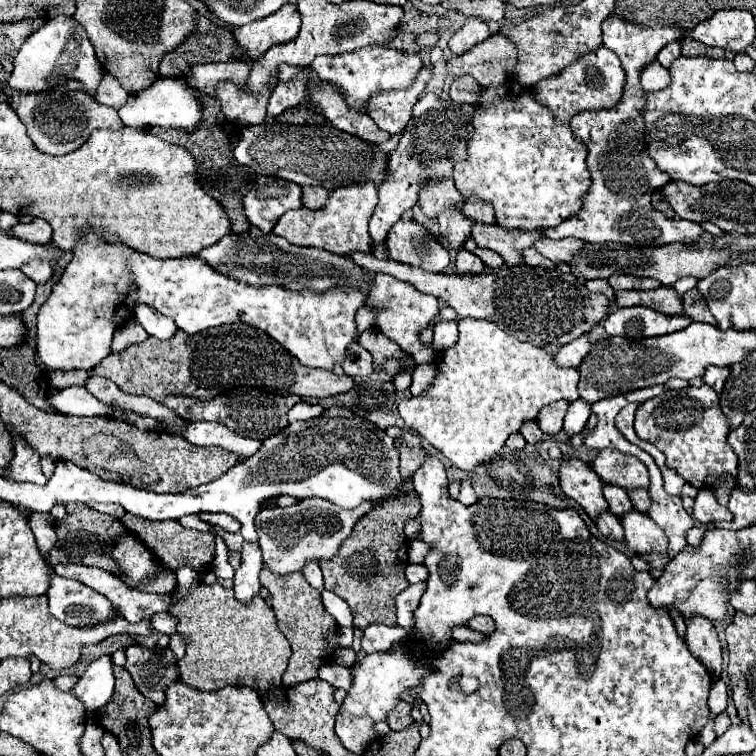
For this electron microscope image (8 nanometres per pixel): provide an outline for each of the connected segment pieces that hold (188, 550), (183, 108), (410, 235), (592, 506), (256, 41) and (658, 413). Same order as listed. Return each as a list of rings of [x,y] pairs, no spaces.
[[[125,515],[123,517],[123,525],[133,531],[139,539],[143,539],[143,543],[155,551],[155,557],[159,557],[159,561],[165,567],[171,569],[179,569],[179,567],[191,567],[197,573],[205,573],[213,561],[215,555],[215,543],[213,543],[213,535],[205,533],[205,531],[195,531],[195,529],[187,529],[183,525],[179,525],[179,521],[149,521],[149,519],[139,519],[133,515]]]
[[[161,77],[151,87],[147,87],[147,91],[139,91],[135,95],[129,95],[123,109],[119,109],[119,117],[129,127],[139,127],[139,129],[175,127],[175,129],[181,129],[187,133],[195,133],[199,123],[203,121],[203,109],[205,107],[195,97],[193,87],[187,83],[187,79],[183,79],[183,77],[181,79],[179,77]]]
[[[397,221],[387,235],[389,257],[425,271],[443,271],[449,265],[449,253],[427,229],[415,221]]]
[[[567,459],[559,471],[559,483],[567,497],[579,503],[591,521],[609,509],[603,497],[603,481],[581,459]]]
[[[287,3],[267,19],[261,19],[243,27],[235,27],[233,35],[239,47],[255,61],[269,47],[295,39],[299,33],[299,27],[301,27],[301,15],[297,11],[297,3]]]
[[[689,385],[685,389],[667,389],[637,407],[635,433],[653,443],[665,457],[667,467],[675,469],[689,485],[709,489],[715,477],[723,473],[737,475],[737,455],[727,443],[727,419],[719,407],[719,395],[709,385]]]

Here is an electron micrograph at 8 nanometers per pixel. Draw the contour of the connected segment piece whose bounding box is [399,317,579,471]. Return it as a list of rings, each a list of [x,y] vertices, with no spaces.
[[[461,317],[457,343],[445,351],[439,351],[433,363],[437,367],[433,383],[421,395],[401,401],[399,415],[403,417],[407,427],[417,431],[435,449],[439,449],[455,467],[463,471],[473,471],[473,467],[489,463],[503,449],[507,437],[519,433],[523,423],[535,421],[539,411],[551,401],[579,399],[579,371],[575,367],[559,367],[551,353],[533,347],[531,343],[517,341],[513,335],[507,335],[491,321]]]

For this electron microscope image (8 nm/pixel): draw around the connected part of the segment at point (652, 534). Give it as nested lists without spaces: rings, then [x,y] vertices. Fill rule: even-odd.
[[[629,511],[621,519],[625,529],[625,543],[629,551],[641,557],[651,569],[665,569],[669,563],[667,555],[667,537],[661,527],[649,517],[639,511]]]

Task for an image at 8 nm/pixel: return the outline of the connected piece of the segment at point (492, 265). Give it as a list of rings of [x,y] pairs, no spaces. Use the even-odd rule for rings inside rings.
[[[473,247],[473,249],[469,249],[471,253],[475,253],[489,269],[499,269],[501,265],[503,265],[503,259],[495,253],[495,251],[491,251],[491,249],[479,249],[479,247]]]

